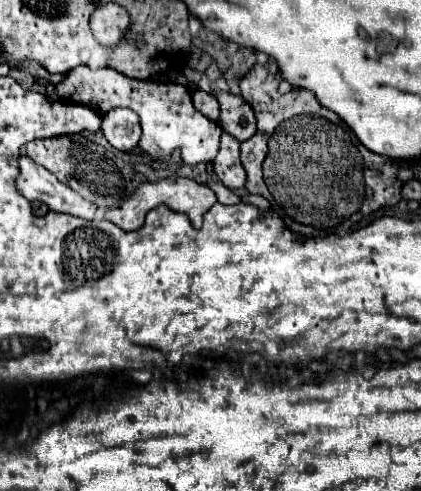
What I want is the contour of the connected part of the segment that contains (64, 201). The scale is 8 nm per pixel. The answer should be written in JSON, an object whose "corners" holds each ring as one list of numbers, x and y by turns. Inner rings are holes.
{"corners":[[20,155,18,169,20,173,16,177,16,189,28,201,42,201,52,211,68,213,82,219,94,217,94,211,96,211,94,203,82,199,78,193,74,193,68,185,60,183,50,171,46,171,30,157]]}

